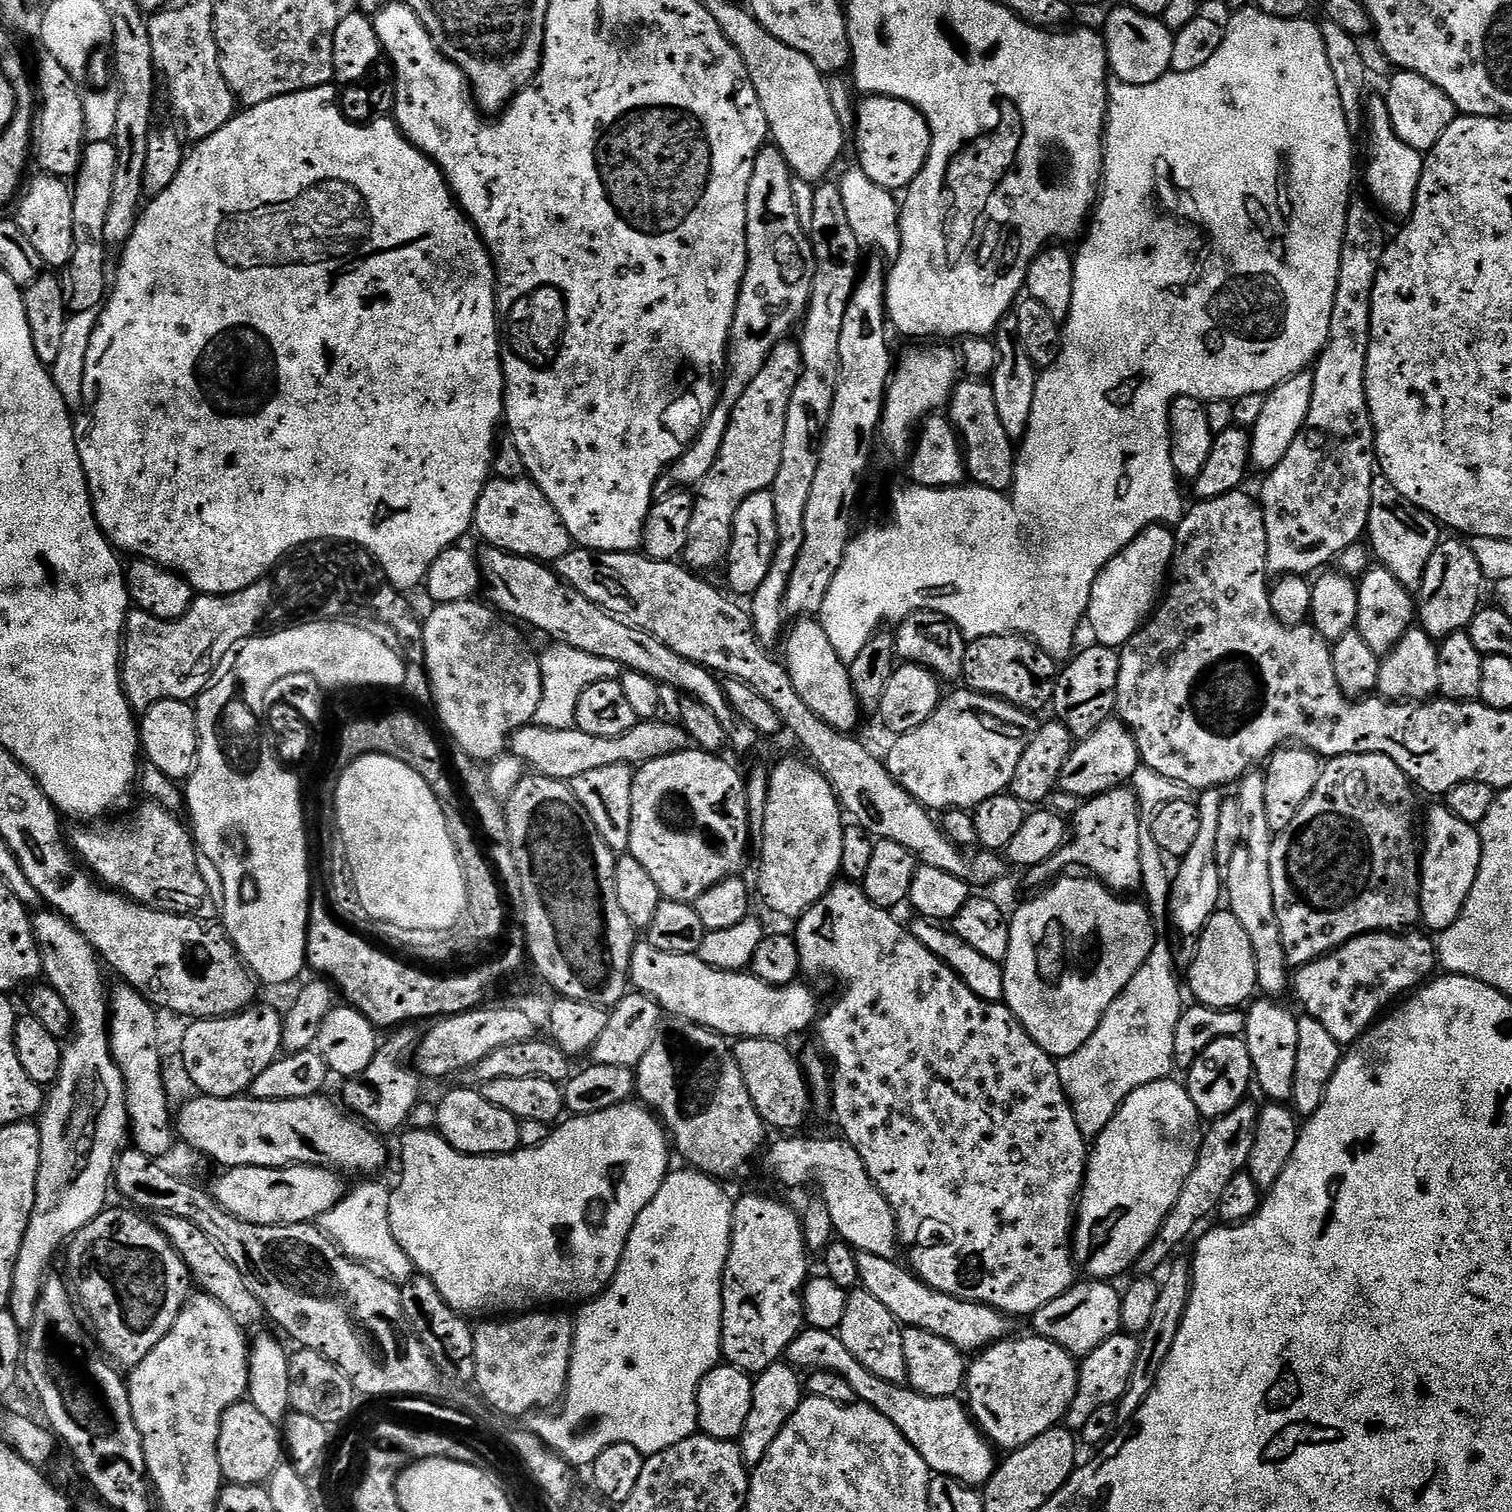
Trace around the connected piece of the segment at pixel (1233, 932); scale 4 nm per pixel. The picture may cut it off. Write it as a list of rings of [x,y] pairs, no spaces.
[[[1218,910],[1208,919],[1204,933],[1200,935],[1196,958],[1187,971],[1186,984],[1192,987],[1199,1003],[1211,1008],[1243,1009],[1257,995],[1254,946],[1250,946],[1250,934],[1246,934],[1242,922],[1234,918],[1232,912]]]

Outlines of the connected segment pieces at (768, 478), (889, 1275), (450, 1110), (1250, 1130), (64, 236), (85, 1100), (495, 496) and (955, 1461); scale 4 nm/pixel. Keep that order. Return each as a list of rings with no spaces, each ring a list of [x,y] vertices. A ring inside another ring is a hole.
[[[799,343],[774,346],[762,370],[758,370],[742,398],[738,398],[714,466],[710,466],[708,477],[698,485],[698,495],[692,502],[690,530],[686,534],[688,544],[682,557],[689,569],[716,568],[720,563],[721,567],[727,561],[738,506],[742,506],[750,494],[769,491],[774,478],[778,478],[778,466],[782,466],[782,440],[786,438],[786,412],[790,410],[790,394],[794,394],[794,386],[798,386],[801,366]]]
[[[859,1253],[858,1268],[863,1291],[874,1294],[874,1298],[878,1298],[878,1302],[882,1302],[882,1306],[886,1306],[886,1310],[890,1310],[890,1314],[894,1314],[904,1328],[930,1330],[932,1334],[938,1334],[940,1338],[946,1338],[958,1346],[965,1354],[979,1354],[1009,1335],[1010,1320],[1005,1313],[988,1304],[970,1302],[931,1288],[911,1267],[901,1264],[892,1256]]]
[[[472,1086],[456,1088],[453,1092],[445,1094],[438,1100],[438,1122],[436,1128],[440,1135],[450,1142],[450,1146],[459,1152],[465,1152],[467,1156],[507,1156],[520,1148],[520,1121],[514,1114],[502,1110],[502,1106],[494,1106],[494,1102],[486,1102],[486,1098]]]
[[[1245,1102],[1240,1104],[1230,1114],[1211,1121],[1207,1125],[1200,1141],[1200,1156],[1196,1159],[1194,1170],[1184,1183],[1182,1194],[1178,1194],[1178,1202],[1170,1210],[1170,1214],[1164,1220],[1164,1225],[1158,1230],[1146,1251],[1137,1258],[1134,1265],[1135,1271],[1141,1277],[1148,1278],[1156,1272],[1188,1239],[1193,1239],[1192,1231],[1207,1218],[1215,1213],[1222,1202],[1222,1194],[1226,1186],[1234,1182],[1234,1178],[1240,1172],[1245,1171],[1250,1158],[1250,1150],[1254,1150],[1254,1134],[1256,1123],[1260,1117],[1261,1105],[1259,1103]]]
[[[36,174],[36,177],[31,180],[32,177],[27,181],[26,187],[15,205],[17,208],[14,219],[18,230],[22,230],[22,234],[26,234],[26,239],[32,243],[34,250],[38,250],[38,258],[42,258],[45,266],[52,270],[67,269],[70,258],[74,254],[72,188],[67,179],[59,176]]]
[[[51,910],[43,911],[32,916],[32,929],[36,931],[36,943],[39,944],[44,959],[43,975],[47,983],[58,990],[58,994],[62,994],[62,1002],[66,1002],[72,1014],[74,1035],[64,1048],[60,1073],[47,1093],[44,1110],[38,1120],[42,1138],[38,1190],[34,1198],[34,1214],[30,1218],[30,1226],[27,1227],[26,1238],[15,1266],[14,1294],[10,1294],[8,1303],[12,1316],[22,1326],[30,1326],[34,1322],[36,1309],[40,1306],[40,1296],[44,1292],[44,1282],[49,1279],[51,1272],[48,1271],[52,1268],[52,1259],[59,1254],[60,1247],[62,1252],[77,1232],[81,1232],[86,1225],[94,1222],[94,1218],[106,1211],[109,1203],[108,1188],[110,1192],[116,1162],[125,1147],[124,1139],[127,1141],[130,1136],[128,1091],[124,1085],[122,1070],[113,1056],[110,1039],[110,988],[109,985],[104,985],[105,969],[102,961],[90,942],[86,942],[84,935],[66,917]]]
[[[531,478],[519,480],[489,479],[478,500],[472,519],[474,532],[484,539],[490,548],[501,548],[515,556],[528,556],[541,562],[555,562],[571,552],[574,545],[572,535],[566,530],[558,510],[542,494],[542,490]]]
[[[805,1327],[799,1336],[792,1339],[786,1353],[787,1363],[797,1370],[837,1372],[854,1386],[857,1401],[877,1408],[883,1416],[890,1418],[906,1439],[922,1454],[929,1469],[938,1476],[953,1476],[969,1486],[983,1486],[992,1477],[998,1463],[997,1453],[987,1436],[980,1431],[972,1419],[972,1413],[956,1396],[934,1398],[915,1392],[912,1387],[878,1378],[846,1350],[836,1332]]]

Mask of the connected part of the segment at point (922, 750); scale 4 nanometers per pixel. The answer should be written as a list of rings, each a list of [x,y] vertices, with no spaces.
[[[960,686],[957,692],[943,697],[940,705],[918,726],[895,737],[892,749],[886,755],[890,774],[918,803],[929,810],[974,810],[986,798],[1007,793],[1012,786],[1014,770],[1022,762],[1026,746],[1036,736],[1041,721],[1026,708],[1019,708],[1008,700],[975,692],[967,686]]]

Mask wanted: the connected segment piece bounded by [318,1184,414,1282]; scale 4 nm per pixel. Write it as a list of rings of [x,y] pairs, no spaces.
[[[360,1184],[349,1191],[326,1214],[322,1214],[318,1227],[333,1240],[352,1260],[367,1264],[396,1282],[412,1279],[414,1269],[412,1259],[398,1246],[394,1230],[390,1226],[390,1202],[392,1193],[389,1185]]]

